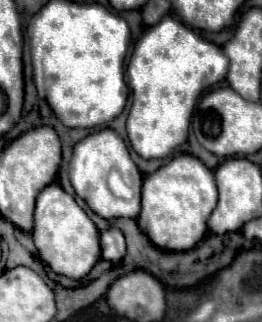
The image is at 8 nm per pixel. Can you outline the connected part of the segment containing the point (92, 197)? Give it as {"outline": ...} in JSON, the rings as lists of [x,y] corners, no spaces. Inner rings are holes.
{"outline":[[[110,128],[98,130],[82,138],[74,146],[74,154],[68,166],[70,182],[76,190],[76,194],[90,206],[92,212],[96,212],[102,218],[136,218],[140,212],[140,186],[142,186],[142,174],[138,166],[132,162],[130,152],[124,144],[124,140]],[[112,176],[118,176],[122,182],[122,188],[112,188]]]}

